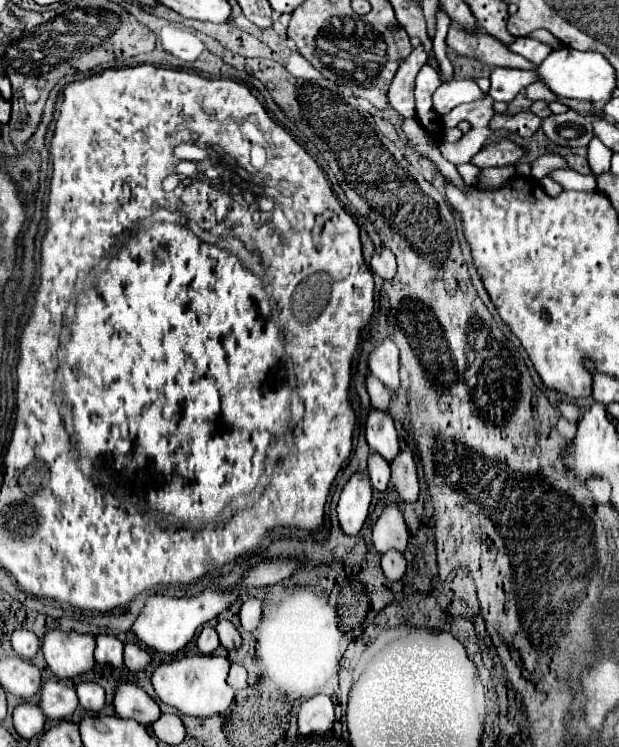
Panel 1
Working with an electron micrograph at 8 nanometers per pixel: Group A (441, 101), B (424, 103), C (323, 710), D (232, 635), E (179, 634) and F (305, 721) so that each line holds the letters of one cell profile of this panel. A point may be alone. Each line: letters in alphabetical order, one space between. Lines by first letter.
A
B
C F
D
E

